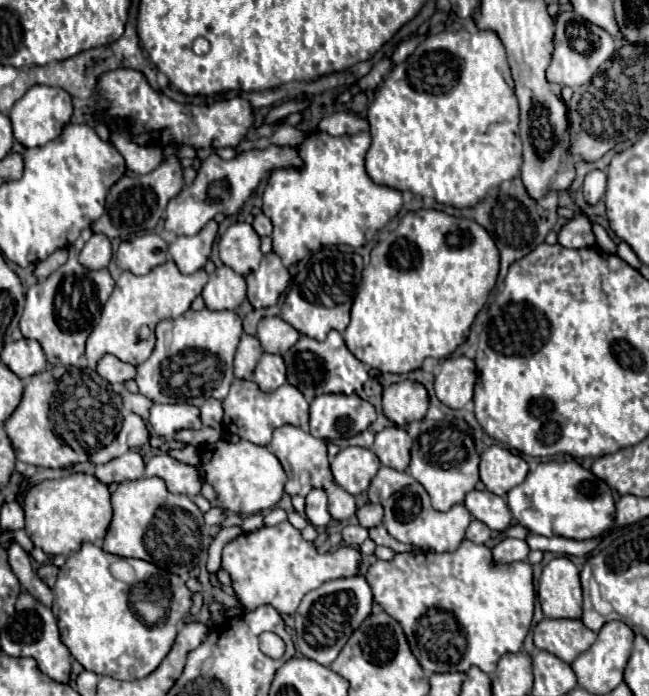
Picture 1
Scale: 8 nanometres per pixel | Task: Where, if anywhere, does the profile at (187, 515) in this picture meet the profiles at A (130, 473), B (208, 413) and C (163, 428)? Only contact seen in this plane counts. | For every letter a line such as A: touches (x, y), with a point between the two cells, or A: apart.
A: touches (131, 480)
B: apart
C: apart

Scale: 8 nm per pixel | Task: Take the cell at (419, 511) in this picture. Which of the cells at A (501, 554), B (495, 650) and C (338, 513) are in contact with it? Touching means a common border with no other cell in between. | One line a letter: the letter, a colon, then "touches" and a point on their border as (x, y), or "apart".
A: apart
B: touches (441, 552)
C: apart

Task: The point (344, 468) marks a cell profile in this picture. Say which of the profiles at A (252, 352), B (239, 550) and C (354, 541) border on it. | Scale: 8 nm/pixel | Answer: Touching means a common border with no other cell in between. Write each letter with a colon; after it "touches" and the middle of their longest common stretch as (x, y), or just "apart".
A: apart
B: apart
C: apart

